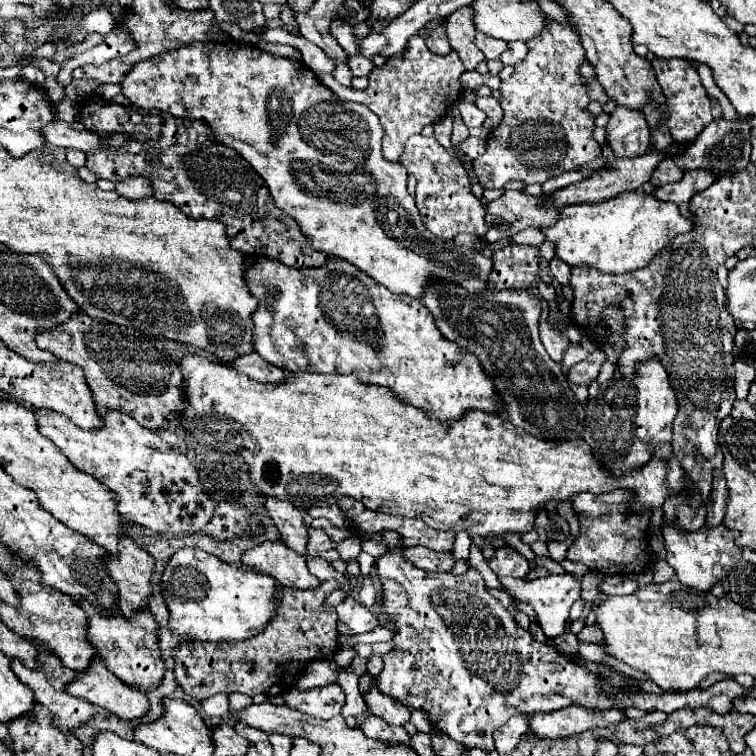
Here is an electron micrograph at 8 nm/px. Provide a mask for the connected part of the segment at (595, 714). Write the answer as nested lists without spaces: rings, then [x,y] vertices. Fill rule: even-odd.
[[[568,706],[554,712],[538,712],[530,716],[530,728],[542,738],[562,738],[592,728],[604,728],[626,720],[626,712],[620,708],[590,710],[584,706]]]

